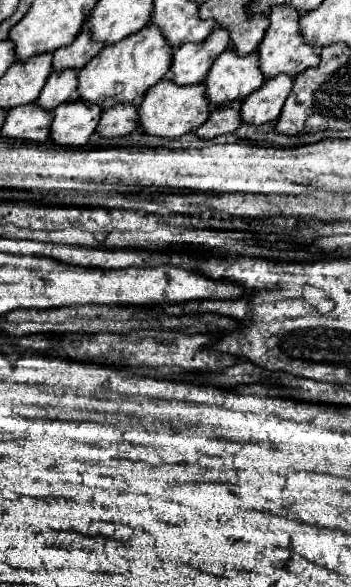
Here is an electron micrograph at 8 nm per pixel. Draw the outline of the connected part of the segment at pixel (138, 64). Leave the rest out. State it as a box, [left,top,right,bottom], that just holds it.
[77,25,171,109]

